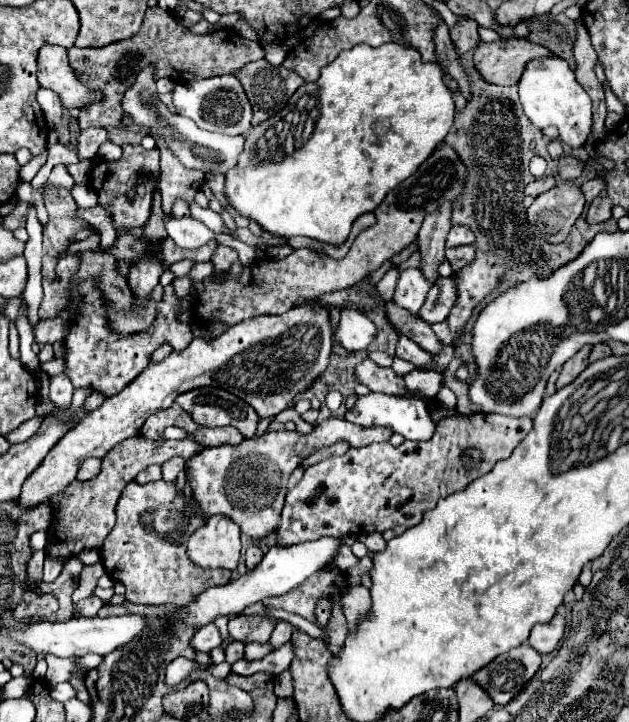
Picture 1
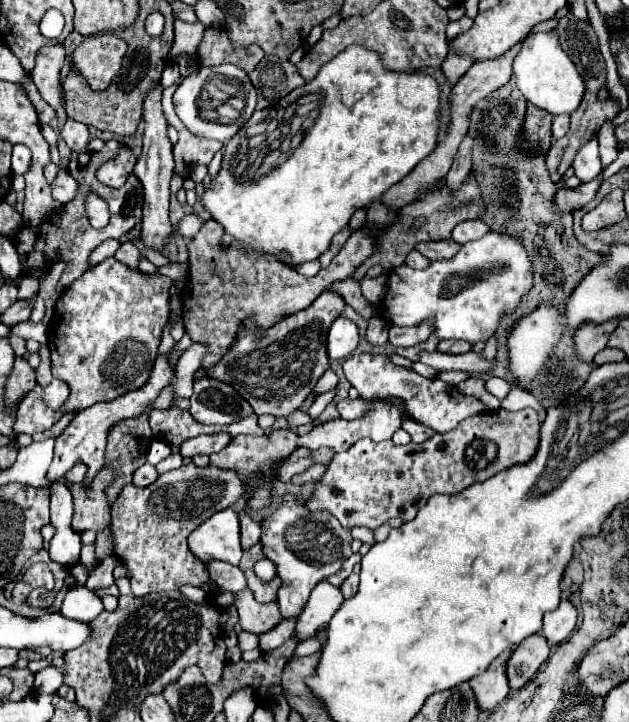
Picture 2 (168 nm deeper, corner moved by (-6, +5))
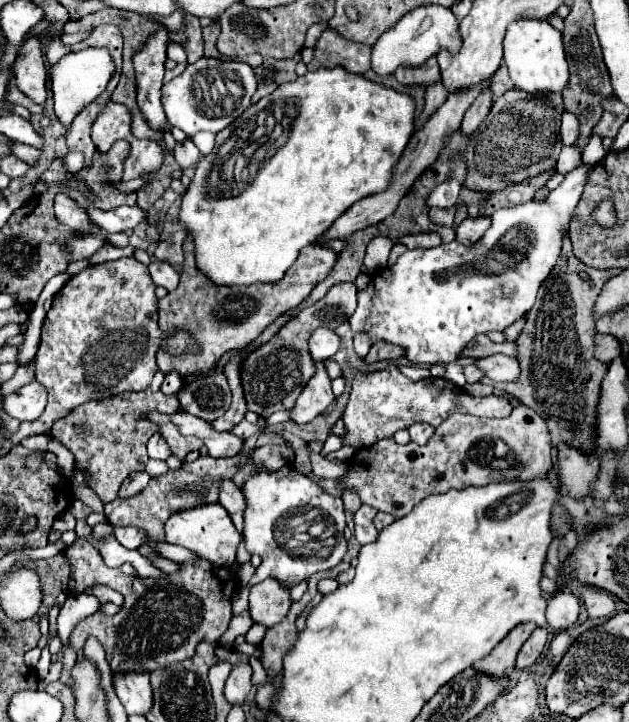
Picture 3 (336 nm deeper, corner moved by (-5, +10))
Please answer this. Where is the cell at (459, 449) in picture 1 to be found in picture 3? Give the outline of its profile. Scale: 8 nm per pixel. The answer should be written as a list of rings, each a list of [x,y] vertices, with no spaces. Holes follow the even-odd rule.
[[[519,405],[507,419],[481,419],[463,413],[453,413],[443,425],[437,427],[431,443],[419,447],[413,441],[409,445],[397,445],[393,439],[383,439],[371,445],[369,449],[359,449],[355,457],[349,461],[347,477],[339,479],[339,487],[355,489],[365,505],[375,507],[377,511],[389,513],[395,519],[411,513],[413,505],[423,501],[427,495],[445,493],[449,489],[465,489],[465,487],[481,487],[489,483],[501,481],[533,481],[545,477],[553,469],[553,441],[547,429],[547,423],[529,407]]]

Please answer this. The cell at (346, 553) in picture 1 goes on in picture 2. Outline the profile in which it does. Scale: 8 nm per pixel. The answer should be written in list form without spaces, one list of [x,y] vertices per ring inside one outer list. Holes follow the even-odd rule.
[[[290,496],[284,498],[274,516],[262,522],[262,546],[264,554],[272,558],[280,570],[282,586],[278,606],[284,620],[300,616],[314,586],[338,572],[344,560],[352,556],[352,536],[336,518],[328,518],[328,514],[312,514],[310,510],[304,510],[302,504],[296,504]]]

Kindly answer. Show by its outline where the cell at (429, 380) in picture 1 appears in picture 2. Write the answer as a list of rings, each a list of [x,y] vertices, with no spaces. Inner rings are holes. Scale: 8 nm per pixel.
[[[438,372],[436,376],[438,376],[440,380],[444,380],[446,384],[452,384],[452,386],[456,386],[456,384],[460,384],[462,380],[468,378],[466,372]]]

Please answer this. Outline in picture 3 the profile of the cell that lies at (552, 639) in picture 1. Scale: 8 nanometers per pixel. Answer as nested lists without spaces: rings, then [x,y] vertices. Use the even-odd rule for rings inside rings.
[[[561,591],[549,599],[547,621],[555,633],[561,629],[569,629],[577,621],[577,615],[579,615],[579,599],[571,591]]]

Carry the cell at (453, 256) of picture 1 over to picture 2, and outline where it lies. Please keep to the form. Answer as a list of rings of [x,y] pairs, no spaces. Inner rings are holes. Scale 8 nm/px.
[[[452,238],[448,240],[434,240],[434,242],[420,242],[416,246],[418,252],[422,252],[424,256],[428,256],[430,260],[446,260],[446,258],[454,258],[460,250],[460,244],[456,244]]]

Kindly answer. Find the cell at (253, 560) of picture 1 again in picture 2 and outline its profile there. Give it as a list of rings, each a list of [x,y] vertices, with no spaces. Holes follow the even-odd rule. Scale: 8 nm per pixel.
[[[240,510],[240,532],[242,532],[242,548],[252,548],[260,542],[260,524],[248,518],[248,510]]]

